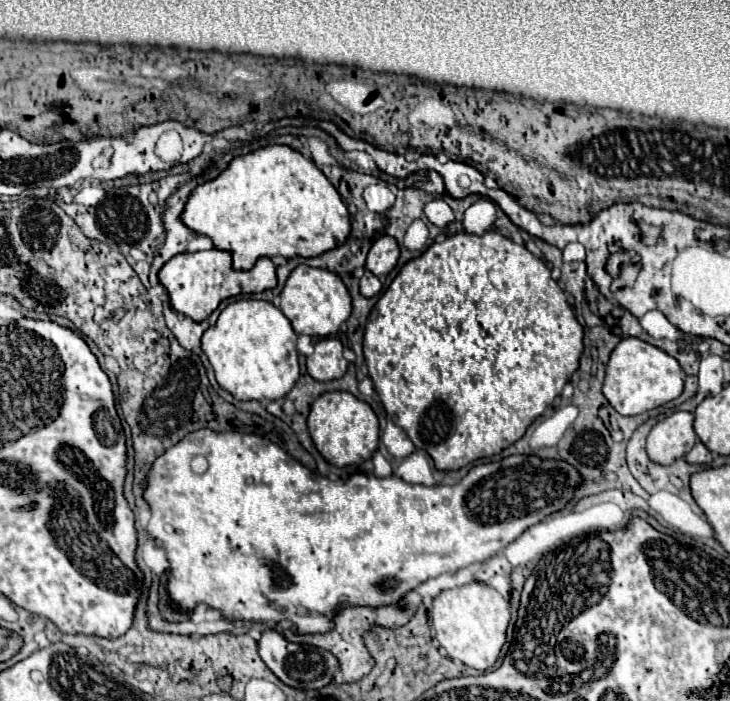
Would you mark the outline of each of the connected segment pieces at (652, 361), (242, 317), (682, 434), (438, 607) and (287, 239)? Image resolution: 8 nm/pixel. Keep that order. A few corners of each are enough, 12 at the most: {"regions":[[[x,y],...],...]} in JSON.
{"regions":[[[639,338],[611,352],[603,394],[623,416],[683,392],[679,362]],[[235,300],[203,334],[219,386],[279,400],[297,334],[265,300]],[[673,412],[651,428],[657,464],[683,458],[695,442],[693,414]],[[481,582],[443,590],[429,612],[447,656],[489,670],[509,600]],[[281,144],[233,158],[179,220],[229,252],[313,258],[351,216]]]}

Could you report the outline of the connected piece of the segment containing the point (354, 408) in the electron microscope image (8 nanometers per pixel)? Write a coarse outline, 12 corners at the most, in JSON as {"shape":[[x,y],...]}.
{"shape":[[351,392],[321,394],[309,434],[335,466],[361,464],[379,420]]}

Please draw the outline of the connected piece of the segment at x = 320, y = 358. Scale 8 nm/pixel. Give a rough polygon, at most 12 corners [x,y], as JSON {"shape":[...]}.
{"shape":[[337,338],[315,342],[307,372],[315,380],[335,380],[347,364]]}

